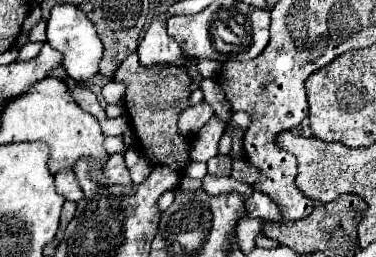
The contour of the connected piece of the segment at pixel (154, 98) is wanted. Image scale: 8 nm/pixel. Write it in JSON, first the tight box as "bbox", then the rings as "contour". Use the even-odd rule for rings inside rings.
{"bbox":[113,53,193,175],"contour":[[[131,53],[117,69],[113,81],[127,85],[125,109],[131,119],[133,133],[139,141],[139,147],[145,151],[151,165],[155,167],[165,165],[175,169],[179,175],[183,175],[187,165],[193,161],[189,155],[191,137],[185,137],[183,133],[179,133],[177,119],[189,107],[189,97],[191,97],[189,73],[183,67],[175,67],[175,65],[145,67],[139,63],[137,53]]]}

